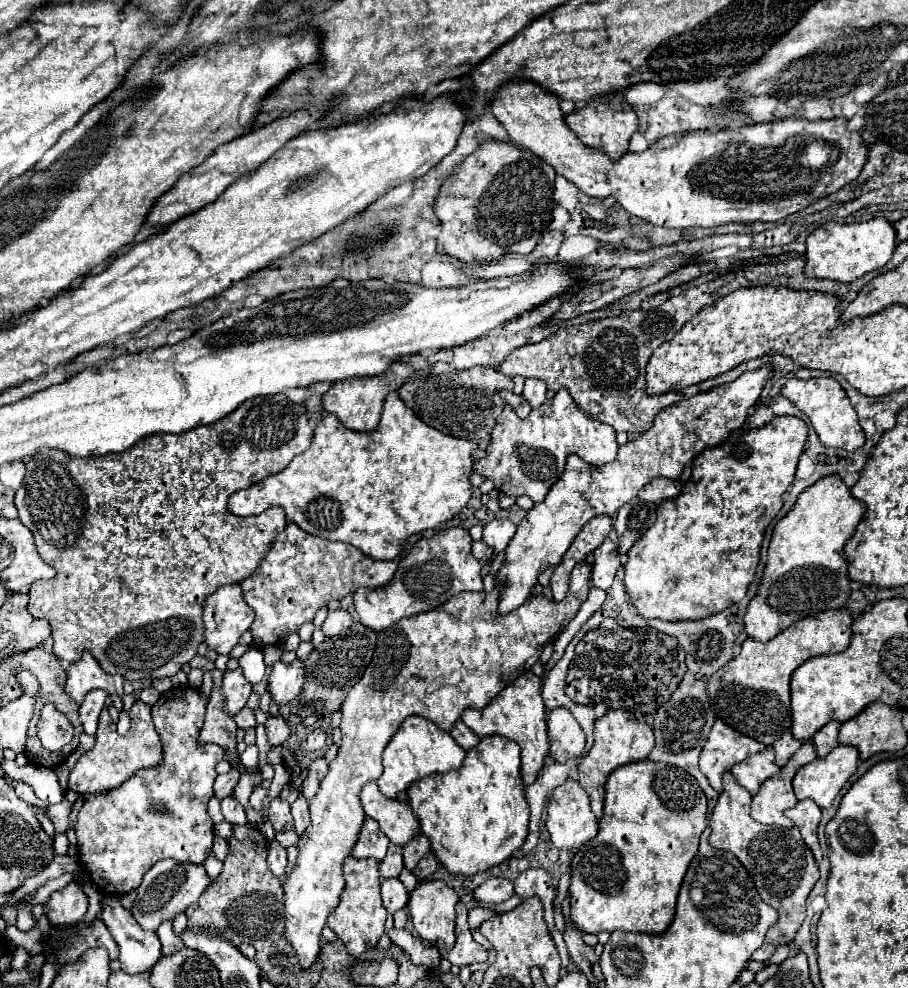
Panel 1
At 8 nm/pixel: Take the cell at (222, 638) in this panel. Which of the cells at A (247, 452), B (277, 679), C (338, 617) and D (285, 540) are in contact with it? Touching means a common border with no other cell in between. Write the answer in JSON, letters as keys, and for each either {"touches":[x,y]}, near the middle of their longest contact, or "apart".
{"A":{"touches":[204,602]},"B":"apart","C":"apart","D":{"touches":[247,605]}}

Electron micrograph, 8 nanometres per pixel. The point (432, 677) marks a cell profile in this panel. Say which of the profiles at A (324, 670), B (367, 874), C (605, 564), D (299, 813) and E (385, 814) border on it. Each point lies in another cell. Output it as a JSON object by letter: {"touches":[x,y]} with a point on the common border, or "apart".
{"A":{"touches":[363,674]},"B":{"touches":[343,888]},"C":{"touches":[590,574]},"D":{"touches":[310,819]},"E":{"touches":[360,797]}}

